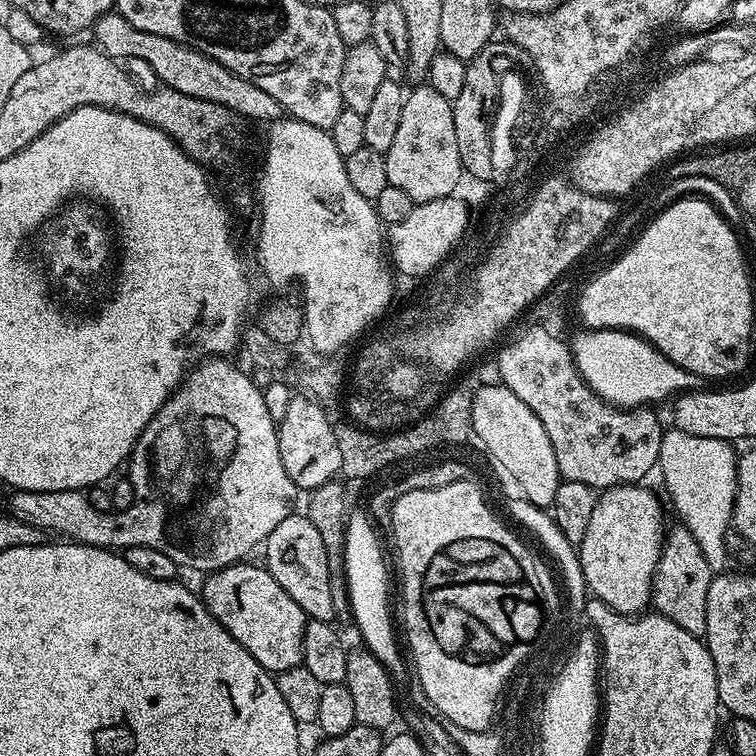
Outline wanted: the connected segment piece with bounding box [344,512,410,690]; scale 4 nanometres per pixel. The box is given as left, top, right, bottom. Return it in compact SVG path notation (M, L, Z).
M349 513L347 524L347 538L346 538L346 570L347 570L347 584L348 584L348 603L349 613L354 616L357 628L360 630L360 634L363 638L361 640L363 645L372 652L383 666L389 672L393 687L400 690L402 686L407 682L408 676L410 680L410 672L404 669L404 662L402 656L398 650L396 640L394 638L394 626L392 624L392 618L390 616L390 610L388 606L388 570L386 568L386 562L384 560L386 556L385 551L380 546L376 546L376 540L368 528L368 524L364 522L364 516L362 514Z

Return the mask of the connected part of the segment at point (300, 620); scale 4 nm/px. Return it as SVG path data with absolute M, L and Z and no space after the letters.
M252 562L228 564L205 575L202 599L206 607L222 627L246 646L254 658L267 672L279 674L298 668L304 662L304 631L309 619L302 606L278 586L267 567Z

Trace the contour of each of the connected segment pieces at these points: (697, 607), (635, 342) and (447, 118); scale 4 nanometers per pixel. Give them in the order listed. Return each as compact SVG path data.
M681 524L674 526L665 535L664 548L652 579L651 607L659 615L670 618L670 622L682 626L682 630L702 638L706 634L706 594L714 573L688 528Z
M580 330L570 347L580 377L601 398L622 408L652 406L655 400L699 389L702 384L701 377L670 362L644 337L623 330Z
M416 86L404 97L402 119L390 150L384 153L388 183L398 186L416 204L446 198L457 191L462 169L458 158L458 141L454 135L452 102L438 90Z

